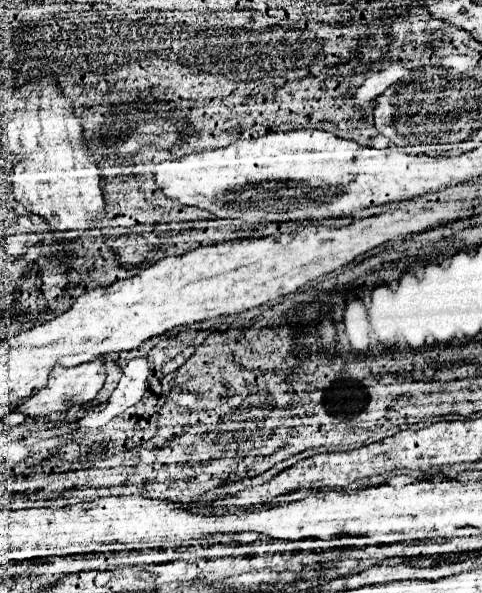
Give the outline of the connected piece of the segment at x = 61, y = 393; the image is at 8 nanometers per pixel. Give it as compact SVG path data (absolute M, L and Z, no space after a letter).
M102 359L84 363L80 367L72 367L72 369L56 369L52 373L52 381L38 395L26 399L18 407L18 411L24 413L26 417L48 417L50 421L62 419L70 409L80 409L82 405L90 403L98 395L98 391L104 387L104 379L106 379L106 371L104 371Z

